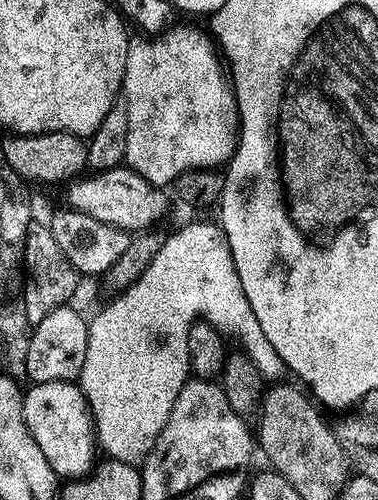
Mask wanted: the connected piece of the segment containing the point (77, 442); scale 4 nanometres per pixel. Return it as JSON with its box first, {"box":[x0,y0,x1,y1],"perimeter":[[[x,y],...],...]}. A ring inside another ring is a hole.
{"box":[24,380,98,478],"perimeter":[[[71,380],[42,382],[41,384],[32,384],[29,389],[24,392],[24,421],[34,438],[34,442],[38,442],[42,454],[46,454],[46,462],[50,462],[50,466],[60,478],[79,478],[88,475],[89,472],[93,471],[94,461],[98,456],[98,445],[92,411],[88,408],[79,383]]]}

